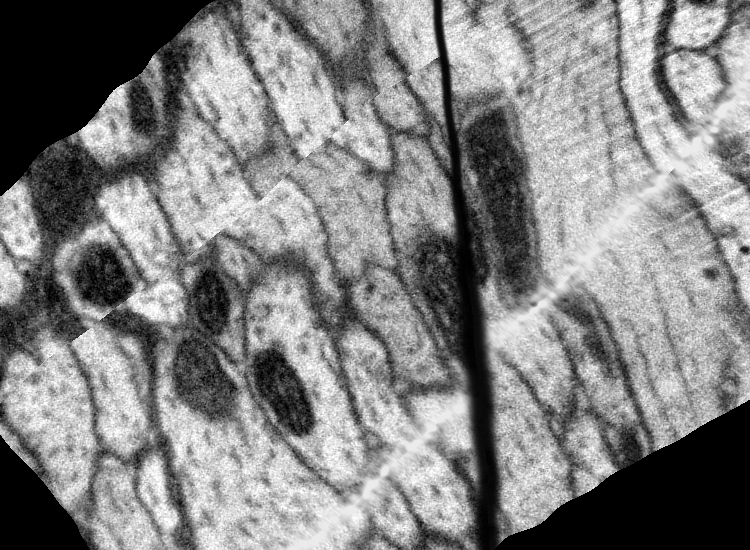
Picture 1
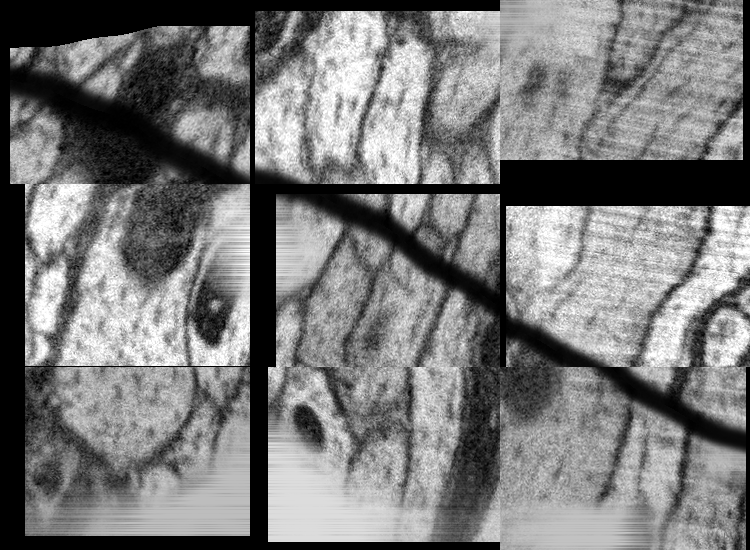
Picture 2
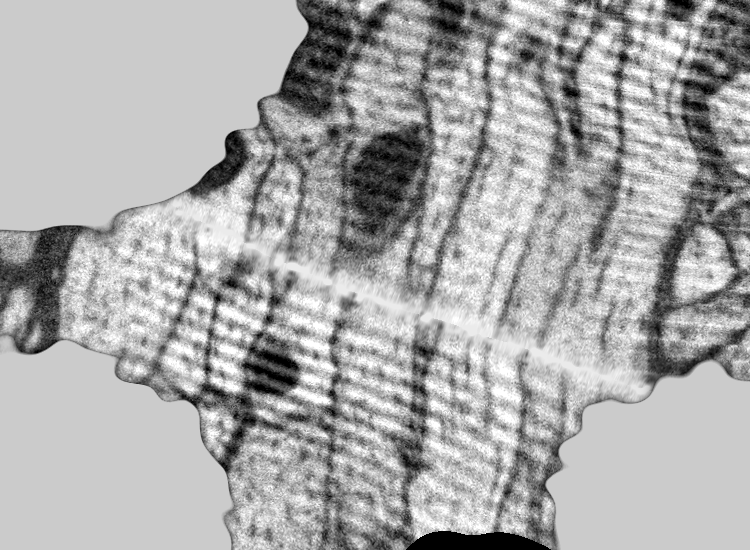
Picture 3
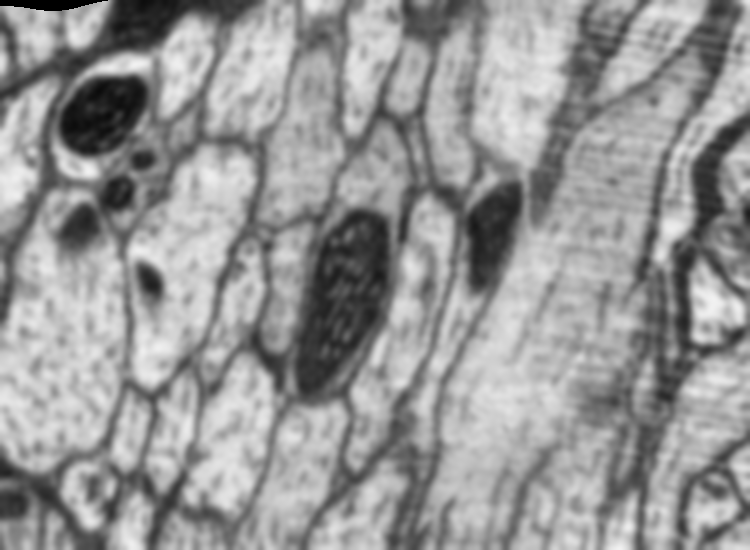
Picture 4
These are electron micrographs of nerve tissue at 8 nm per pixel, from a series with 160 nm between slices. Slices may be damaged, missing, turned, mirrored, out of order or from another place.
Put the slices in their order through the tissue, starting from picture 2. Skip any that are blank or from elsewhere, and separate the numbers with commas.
2, 1, 4, 3

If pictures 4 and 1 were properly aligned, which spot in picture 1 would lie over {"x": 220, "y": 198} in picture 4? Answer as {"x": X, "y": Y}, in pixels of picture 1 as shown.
{"x": 278, "y": 261}

